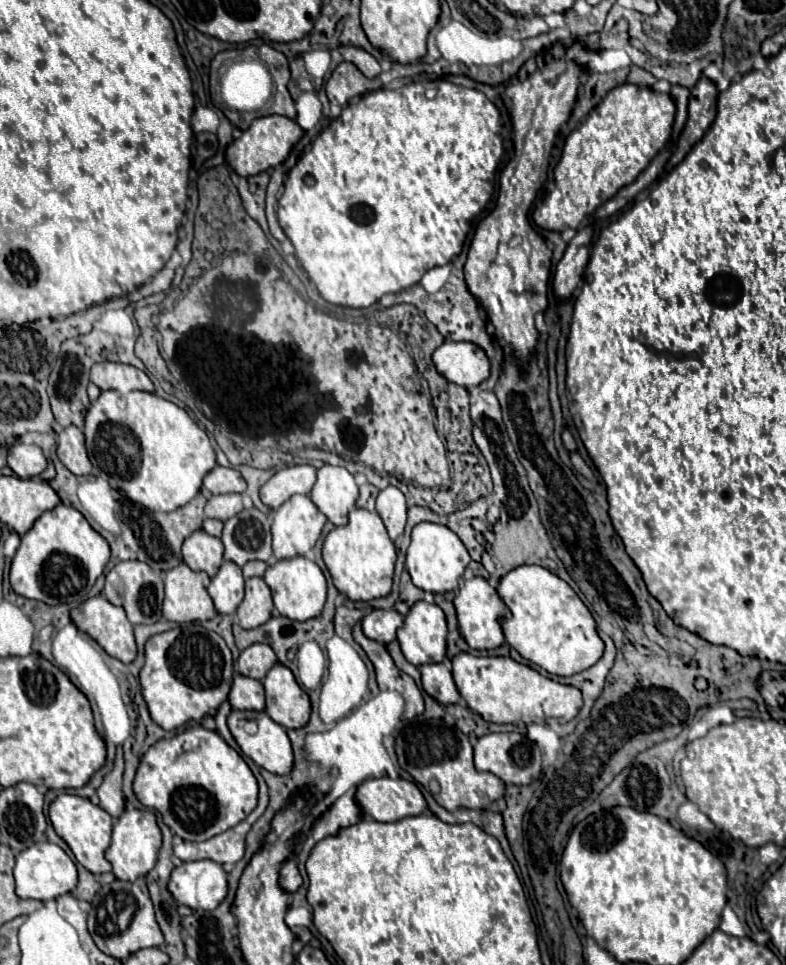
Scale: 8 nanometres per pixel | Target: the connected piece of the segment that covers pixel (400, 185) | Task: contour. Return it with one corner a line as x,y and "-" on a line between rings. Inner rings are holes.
411,82
401,86
399,90
379,88
359,96
355,102
349,102
343,108
341,116
331,120
331,124
323,132
319,132
319,136
311,144
311,150
305,152
299,158
299,162
291,168
285,180
285,190
277,204
279,224
293,244
297,260
301,262
309,278
315,282
319,294
327,302
351,306
351,308
361,308
361,306
365,308
369,304
375,304
385,294
401,292
405,288
415,286
429,268
451,262
453,256
457,256
463,250
465,238
471,230
467,228
467,224
483,212
483,208
487,206
495,190
495,172
497,172
501,154
503,154
503,142
501,142
499,112
483,92
461,88
451,82
431,82
431,84
-
427,88
435,90
433,98
427,98

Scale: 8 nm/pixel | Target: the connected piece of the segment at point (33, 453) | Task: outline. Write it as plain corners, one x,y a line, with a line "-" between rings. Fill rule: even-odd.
13,444
9,448
7,462
19,478
39,476
47,468
43,450
37,444

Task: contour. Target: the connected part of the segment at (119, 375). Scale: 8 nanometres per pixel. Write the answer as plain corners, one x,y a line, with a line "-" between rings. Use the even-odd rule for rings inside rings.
99,362
91,368
91,382
97,384
101,390
117,390
117,392
131,392
131,390
145,390
153,392
153,382
149,376
129,364
119,362

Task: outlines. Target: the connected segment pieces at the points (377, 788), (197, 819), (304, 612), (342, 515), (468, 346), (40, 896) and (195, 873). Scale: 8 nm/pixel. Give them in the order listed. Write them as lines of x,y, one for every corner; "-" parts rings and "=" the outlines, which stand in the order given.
371,778
359,784
355,792
363,814
377,822
397,822
405,816
417,816
427,810
427,802
419,788
403,778
=
203,726
157,740
139,760
133,792
143,806
161,814
173,834
195,842
237,826
257,806
257,780
245,760
217,732
=
295,556
291,560
277,560
269,564
267,572
263,574
263,580
271,588
275,608
279,610
281,616
303,622
303,620
319,616
319,612
323,610
325,596
327,596
327,584
325,584
325,576
321,568
313,560
305,556
=
323,464
317,468
317,482
309,498
335,526
347,524
347,514
355,508
359,488
353,474
343,466
=
445,340
433,352
433,364
443,378
465,388
479,386
489,376
489,358
473,342
=
37,842
31,848
23,850
15,858
15,868
13,868
13,878
15,878
15,888
19,898
35,898
35,900
53,900
57,896
69,894
77,886
77,868
73,860
61,850
57,844
51,842
=
213,860
181,862
173,868
167,890
171,896
193,910
215,910
227,896
227,874

